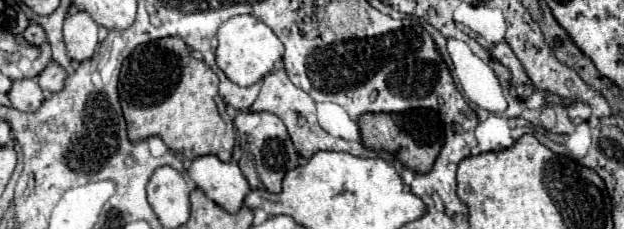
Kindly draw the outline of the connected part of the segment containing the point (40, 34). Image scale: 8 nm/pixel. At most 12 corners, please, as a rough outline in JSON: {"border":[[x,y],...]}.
{"border":[[35,22],[23,32],[33,46],[45,42],[45,30]]}

